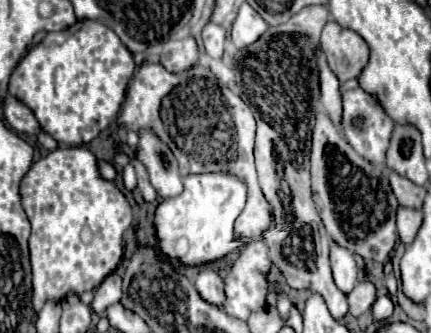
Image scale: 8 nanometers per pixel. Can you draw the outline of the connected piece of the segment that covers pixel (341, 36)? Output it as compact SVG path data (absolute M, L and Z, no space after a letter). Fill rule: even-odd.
M328 21L324 25L320 45L328 67L340 81L356 79L370 57L366 41L358 33L340 27L336 21Z

